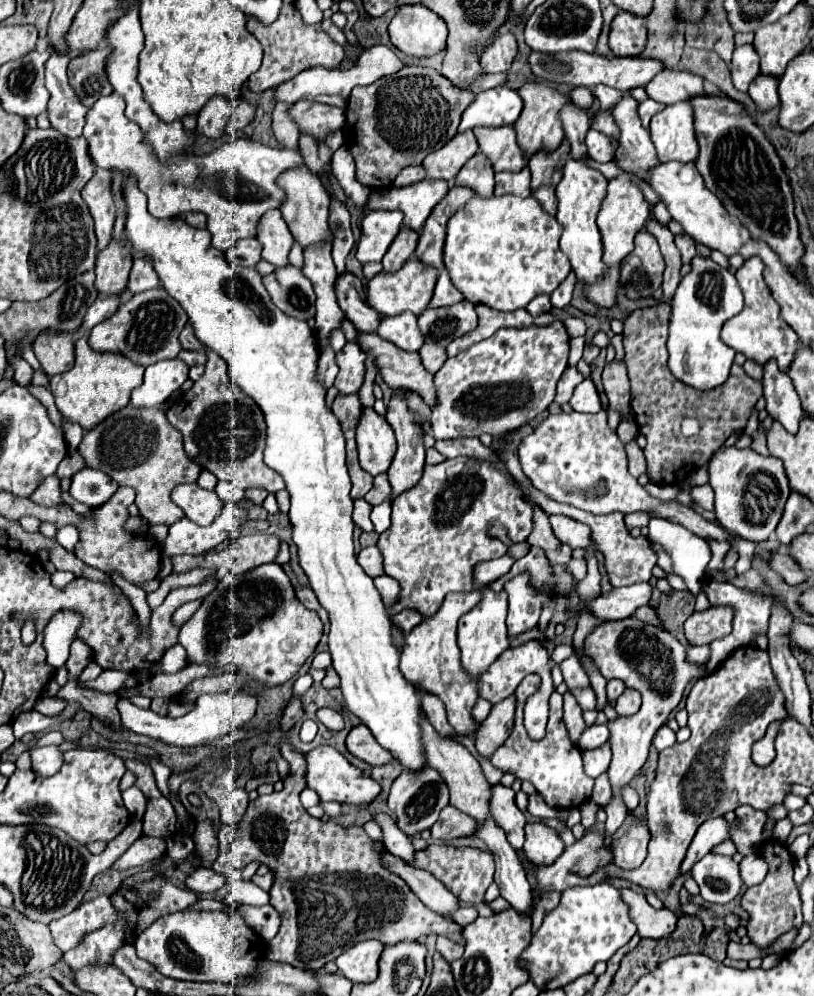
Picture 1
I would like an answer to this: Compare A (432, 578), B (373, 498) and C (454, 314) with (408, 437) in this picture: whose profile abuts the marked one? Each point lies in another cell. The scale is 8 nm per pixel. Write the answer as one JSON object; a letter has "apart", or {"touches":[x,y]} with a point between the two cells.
{"A":{"touches":[415,483]},"B":{"touches":[389,483]},"C":"apart"}

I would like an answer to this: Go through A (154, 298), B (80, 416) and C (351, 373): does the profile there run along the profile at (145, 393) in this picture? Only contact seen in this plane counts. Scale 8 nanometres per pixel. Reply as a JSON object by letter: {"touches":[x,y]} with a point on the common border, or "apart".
{"A":{"touches":[160,360]},"B":{"touches":[137,386]},"C":"apart"}

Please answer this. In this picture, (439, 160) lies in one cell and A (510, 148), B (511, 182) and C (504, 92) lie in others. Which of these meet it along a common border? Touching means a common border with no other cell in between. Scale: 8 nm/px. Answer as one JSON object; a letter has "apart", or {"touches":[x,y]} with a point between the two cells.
{"A":{"touches":[476,140]},"B":"apart","C":{"touches":[465,131]}}

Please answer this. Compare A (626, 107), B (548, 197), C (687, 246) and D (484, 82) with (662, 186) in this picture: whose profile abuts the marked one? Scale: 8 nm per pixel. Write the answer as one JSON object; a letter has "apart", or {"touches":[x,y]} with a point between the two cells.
{"A":{"touches":[650,167]},"B":"apart","C":{"touches":[691,236]},"D":"apart"}

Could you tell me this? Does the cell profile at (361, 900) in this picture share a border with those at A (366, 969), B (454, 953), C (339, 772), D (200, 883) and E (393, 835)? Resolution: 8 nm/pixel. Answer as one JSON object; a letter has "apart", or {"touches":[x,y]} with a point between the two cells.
{"A":{"touches":[362,940]},"B":{"touches":[451,940]},"C":{"touches":[305,769]},"D":{"touches":[218,872]},"E":{"touches":[386,848]}}

